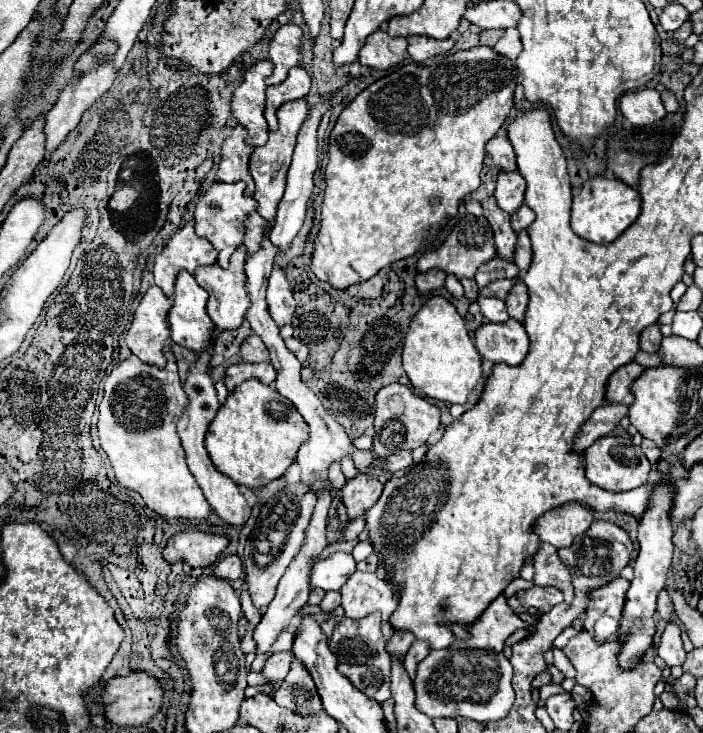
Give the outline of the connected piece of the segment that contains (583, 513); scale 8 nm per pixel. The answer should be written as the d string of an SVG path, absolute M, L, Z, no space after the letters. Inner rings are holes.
M568 503L536 521L536 533L540 541L552 543L556 549L570 547L574 537L582 535L592 525L592 511L584 505Z

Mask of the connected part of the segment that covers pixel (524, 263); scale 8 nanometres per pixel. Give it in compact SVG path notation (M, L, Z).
M520 231L518 235L518 243L516 243L516 259L514 263L520 269L520 279L526 275L530 263L532 263L532 247L530 247L530 237L526 231Z

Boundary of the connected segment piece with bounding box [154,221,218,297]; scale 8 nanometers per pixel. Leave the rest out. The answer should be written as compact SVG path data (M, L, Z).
M186 223L168 245L162 249L162 253L154 259L154 281L156 285L172 297L176 275L180 269L186 269L188 273L196 273L196 267L202 265L214 265L218 261L218 251L202 237L194 233L194 223Z

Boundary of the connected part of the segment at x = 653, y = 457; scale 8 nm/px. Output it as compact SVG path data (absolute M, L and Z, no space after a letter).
M644 439L642 441L642 451L644 451L644 455L648 457L648 461L652 463L652 465L656 465L658 463L658 459L662 457L662 451L656 447L656 443L652 443L650 439Z

